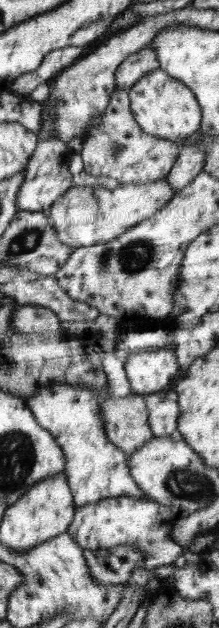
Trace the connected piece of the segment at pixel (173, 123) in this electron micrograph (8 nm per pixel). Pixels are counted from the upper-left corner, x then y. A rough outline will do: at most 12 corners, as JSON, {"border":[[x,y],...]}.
{"border":[[161,68],[128,89],[149,135],[180,145],[200,131],[202,109]]}

